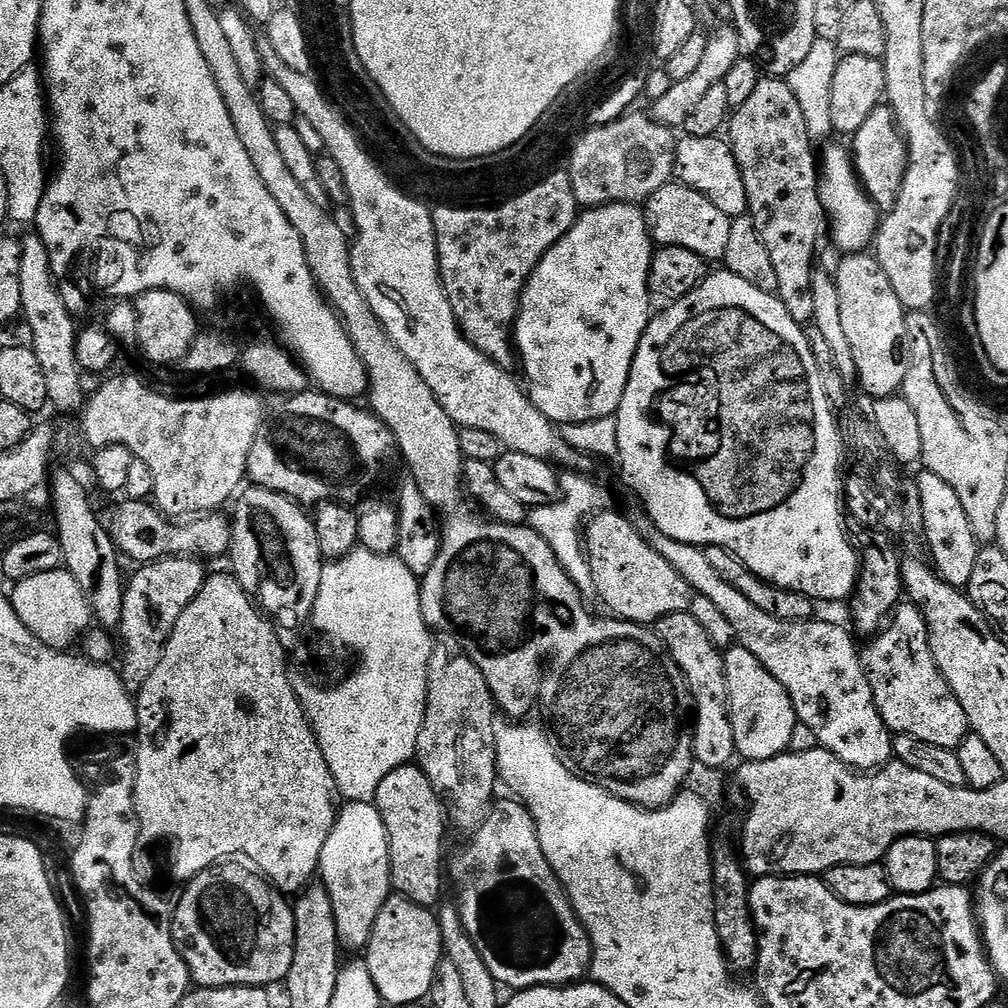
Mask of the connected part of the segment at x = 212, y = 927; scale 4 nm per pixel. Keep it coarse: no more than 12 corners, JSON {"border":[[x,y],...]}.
{"border":[[224,862],[187,881],[174,936],[201,988],[273,986],[293,905]]}

